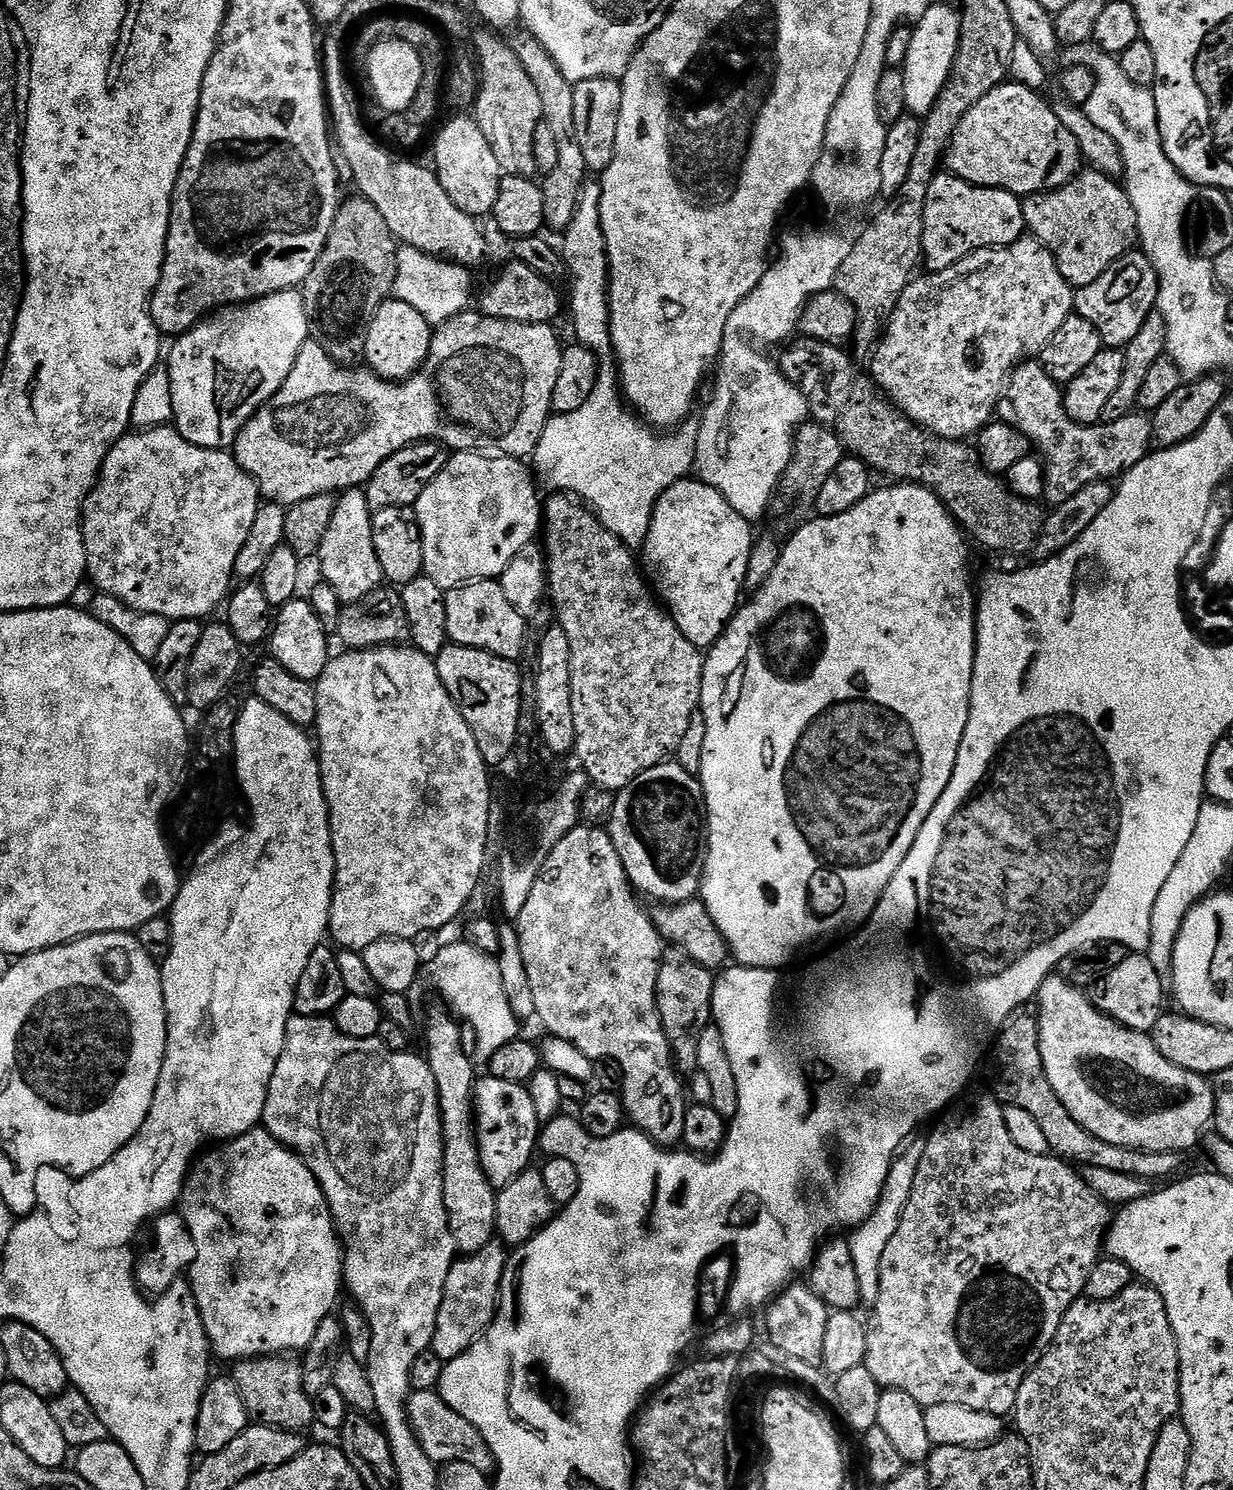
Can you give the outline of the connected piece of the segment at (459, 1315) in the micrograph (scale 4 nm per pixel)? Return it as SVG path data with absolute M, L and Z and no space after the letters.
M493 1242L480 1252L457 1259L448 1271L444 1283L444 1301L438 1310L431 1347L431 1351L438 1353L441 1360L447 1362L462 1355L495 1320L501 1297L500 1285L504 1283L506 1275L503 1250L499 1243Z

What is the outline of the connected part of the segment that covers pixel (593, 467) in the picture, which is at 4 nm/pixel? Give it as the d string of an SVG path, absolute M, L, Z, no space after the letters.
M588 182L581 188L574 216L562 236L562 264L572 275L575 339L596 355L600 373L584 405L570 414L556 414L549 419L534 453L534 472L543 487L545 484L553 493L579 498L595 512L610 534L617 536L626 547L640 550L646 542L650 518L660 495L693 471L700 425L689 418L671 434L658 434L657 429L626 407L608 329L608 259L604 255L600 226L599 183Z

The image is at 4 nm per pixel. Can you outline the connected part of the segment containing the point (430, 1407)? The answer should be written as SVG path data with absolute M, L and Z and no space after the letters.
M413 1391L408 1398L408 1421L414 1430L416 1440L426 1450L426 1454L437 1466L466 1462L466 1466L474 1466L474 1470L485 1474L491 1473L496 1467L496 1460L492 1457L490 1446L482 1438L482 1434L462 1414L450 1410L446 1402L440 1397L439 1391Z

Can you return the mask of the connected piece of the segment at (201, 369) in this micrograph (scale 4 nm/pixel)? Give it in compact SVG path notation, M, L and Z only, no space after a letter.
M296 290L275 292L269 296L263 296L261 300L250 300L246 304L225 306L201 320L189 332L185 332L183 336L175 337L173 344L176 345L173 346L172 353L169 356L167 353L166 367L168 377L170 378L170 390L174 398L174 414L172 418L176 431L182 434L182 438L186 438L186 442L194 442L194 446L219 448L221 450L231 449L236 443L238 434L246 426L248 419L256 415L257 410L282 386L282 382L286 382L286 378L290 374L290 370L294 366L294 362L298 358L302 346L309 343L309 340L310 329L308 327L308 319L306 318L306 310L304 309L304 297Z

